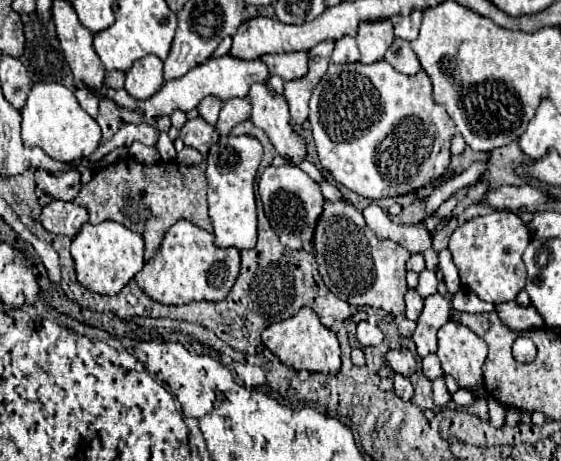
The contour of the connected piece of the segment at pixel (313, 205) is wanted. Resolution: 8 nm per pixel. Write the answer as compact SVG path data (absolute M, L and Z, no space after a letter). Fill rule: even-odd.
M282 164L282 166L268 166L258 182L260 200L264 204L264 212L270 220L272 230L278 234L280 242L288 250L310 250L316 222L324 210L324 196L320 186L304 174L298 166Z

